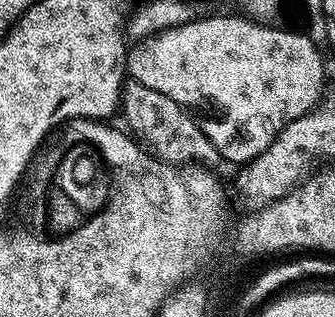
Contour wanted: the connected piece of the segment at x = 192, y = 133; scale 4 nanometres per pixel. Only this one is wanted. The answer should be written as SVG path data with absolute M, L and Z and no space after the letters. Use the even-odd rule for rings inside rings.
M131 82L121 93L121 116L122 112L122 123L152 156L174 165L196 162L203 166L215 166L215 163L220 163L221 157L213 142L209 142L198 123L195 125L194 118L187 113L190 111L184 105L173 102L173 98L157 94L157 90L149 90L149 86Z

